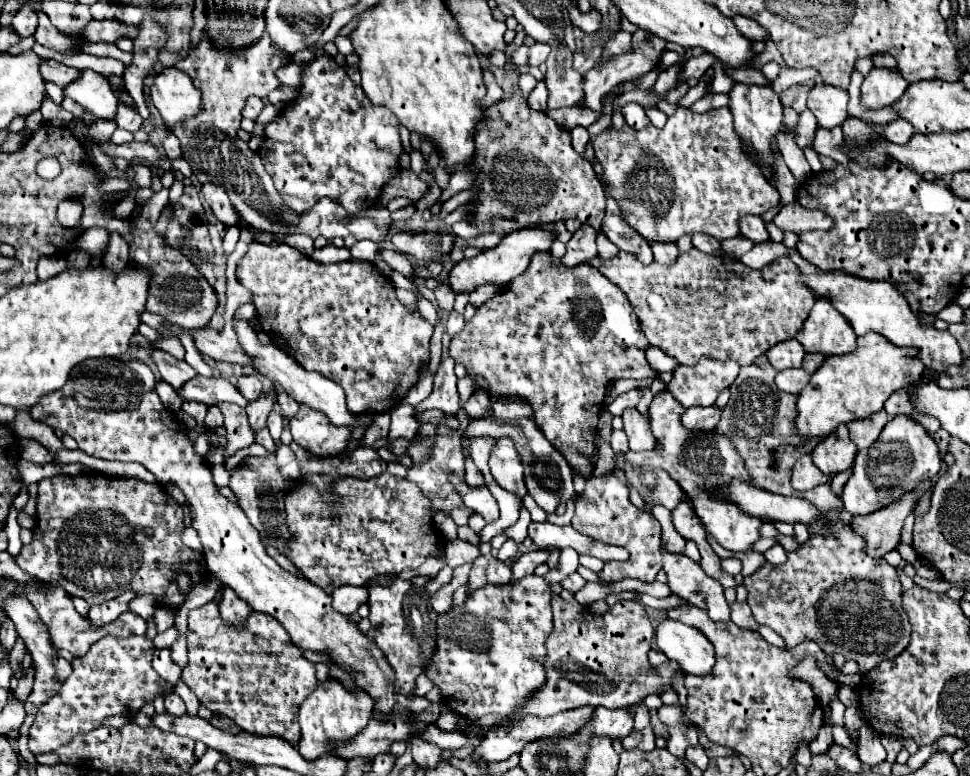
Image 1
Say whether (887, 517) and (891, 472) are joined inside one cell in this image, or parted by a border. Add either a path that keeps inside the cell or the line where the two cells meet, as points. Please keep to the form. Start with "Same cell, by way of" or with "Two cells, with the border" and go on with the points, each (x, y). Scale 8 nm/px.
Two cells, with the border (848, 516), (868, 515), (872, 512), (880, 511), (880, 508), (887, 508), (890, 504), (904, 496), (904, 494), (913, 492), (920, 482), (930, 480)

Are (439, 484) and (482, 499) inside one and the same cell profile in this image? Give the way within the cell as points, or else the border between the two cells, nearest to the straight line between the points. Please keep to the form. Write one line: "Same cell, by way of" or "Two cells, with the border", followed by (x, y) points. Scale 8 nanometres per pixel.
Two cells, with the border (464, 479), (460, 478), (456, 473), (449, 475), (449, 479), (460, 493), (464, 504), (475, 513)

